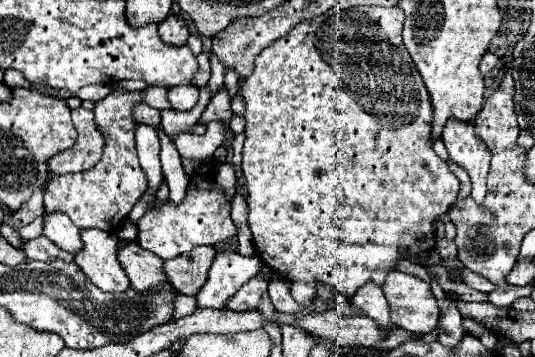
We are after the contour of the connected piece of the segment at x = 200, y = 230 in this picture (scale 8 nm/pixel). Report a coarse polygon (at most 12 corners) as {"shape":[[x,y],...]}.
{"shape":[[226,124],[176,134],[196,162],[180,204],[138,220],[138,244],[162,260],[238,234],[232,202],[216,182],[214,152]]}

